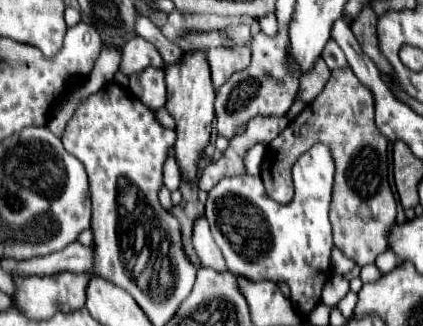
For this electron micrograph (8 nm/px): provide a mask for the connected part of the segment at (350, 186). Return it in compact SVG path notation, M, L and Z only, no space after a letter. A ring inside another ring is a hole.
M334 69L322 93L268 145L261 178L266 193L286 205L294 197L292 165L314 143L330 149L336 163L330 223L334 245L358 265L370 265L386 251L386 231L396 221L396 199L386 173L386 137L374 125L374 97L350 69Z

